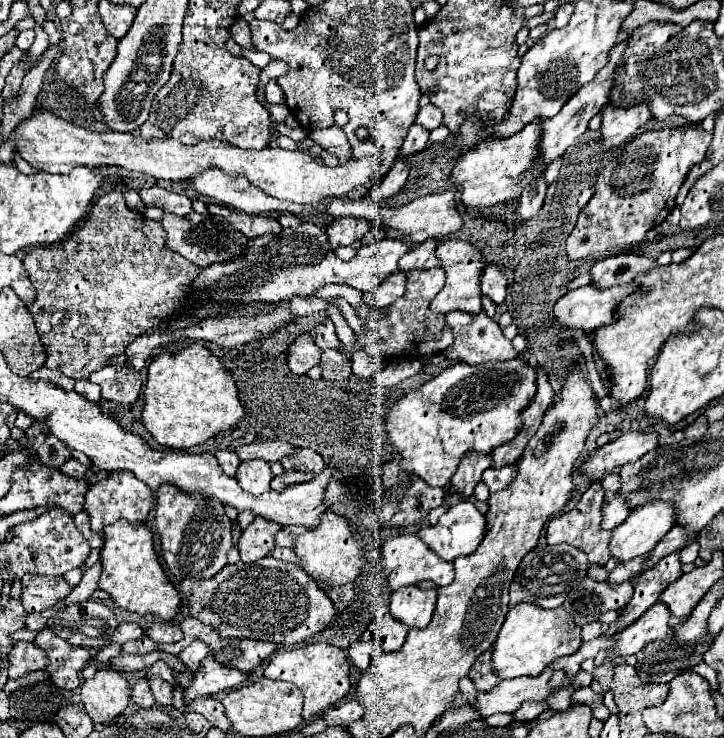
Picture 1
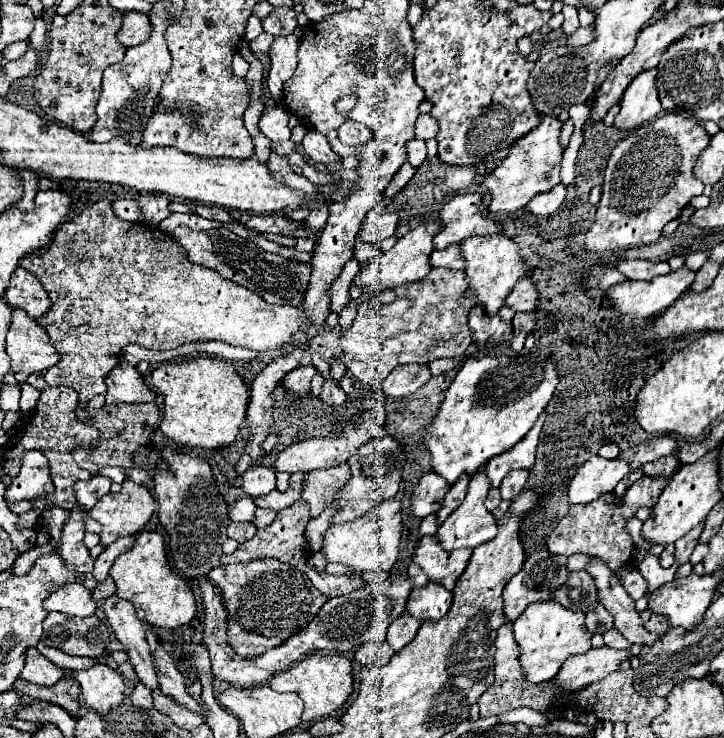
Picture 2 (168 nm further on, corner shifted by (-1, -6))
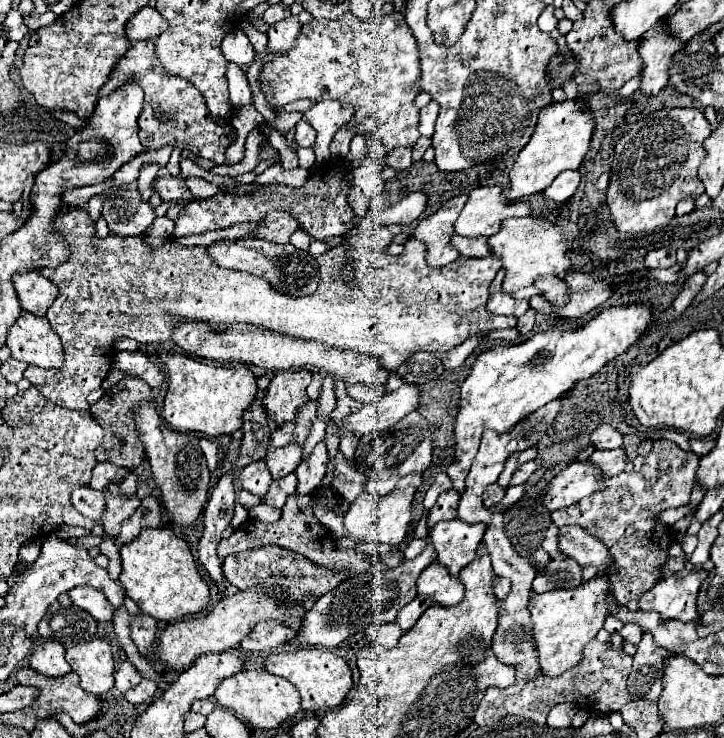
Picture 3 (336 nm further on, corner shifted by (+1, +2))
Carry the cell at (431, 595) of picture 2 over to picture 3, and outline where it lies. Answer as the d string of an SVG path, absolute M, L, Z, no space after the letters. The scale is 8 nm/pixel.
M431 564L421 572L417 580L417 592L429 596L433 602L441 606L455 606L465 596L461 580L451 576L441 564Z

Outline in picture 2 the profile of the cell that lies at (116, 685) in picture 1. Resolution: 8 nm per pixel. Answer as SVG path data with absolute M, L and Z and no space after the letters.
M93 664L89 670L75 672L83 702L97 714L107 714L125 700L125 678L107 664Z

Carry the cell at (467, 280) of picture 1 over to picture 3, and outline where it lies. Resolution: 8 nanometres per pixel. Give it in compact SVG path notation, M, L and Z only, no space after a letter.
M509 218L505 220L503 228L499 234L489 236L489 246L493 254L501 256L503 260L503 270L507 272L503 280L503 292L517 292L519 288L531 286L539 276L553 274L553 276L565 276L573 264L571 264L571 244L567 236L561 232L561 228L547 218Z

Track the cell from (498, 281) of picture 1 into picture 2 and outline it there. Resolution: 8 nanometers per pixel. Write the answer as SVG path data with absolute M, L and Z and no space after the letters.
M523 278L523 280L519 280L515 286L513 286L513 290L509 292L509 296L505 298L505 306L509 306L511 310L523 310L523 312L529 312L529 310L533 310L535 308L535 304L537 304L537 292L535 292L535 288L533 288L533 284L527 280L527 278Z

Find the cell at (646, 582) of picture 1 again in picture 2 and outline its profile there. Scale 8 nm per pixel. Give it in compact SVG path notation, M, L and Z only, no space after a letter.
M703 524L695 526L691 532L687 532L683 538L679 538L679 540L675 542L675 560L677 560L679 564L689 562L689 556L691 556L691 552L693 552L695 544L697 544L697 538L699 538L701 530L703 530Z

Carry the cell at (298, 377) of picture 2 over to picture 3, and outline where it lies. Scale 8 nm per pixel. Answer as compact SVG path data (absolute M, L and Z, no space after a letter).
M279 372L271 378L265 388L263 408L267 418L275 422L275 426L283 426L285 422L293 422L301 404L307 402L307 386L311 382L311 372Z

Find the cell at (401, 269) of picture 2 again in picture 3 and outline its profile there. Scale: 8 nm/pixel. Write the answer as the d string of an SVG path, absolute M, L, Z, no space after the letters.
M467 194L451 198L435 214L423 218L419 226L413 230L411 236L427 244L429 266L445 266L461 256L455 248L451 248L451 238L455 234L455 220L459 218L467 198L469 198Z

